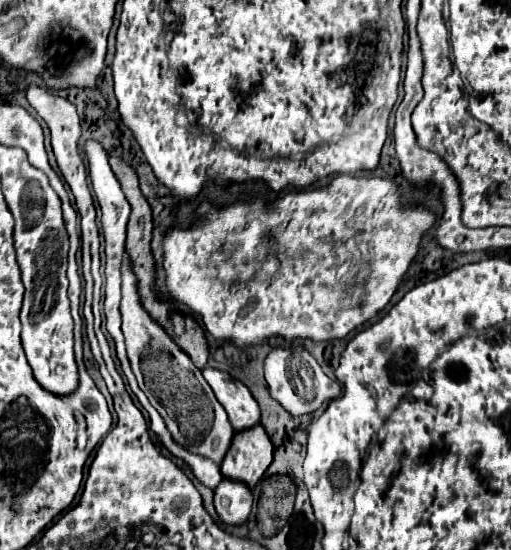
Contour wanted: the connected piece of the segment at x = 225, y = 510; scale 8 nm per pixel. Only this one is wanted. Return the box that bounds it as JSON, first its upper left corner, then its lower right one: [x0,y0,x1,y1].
[215,480,253,524]

